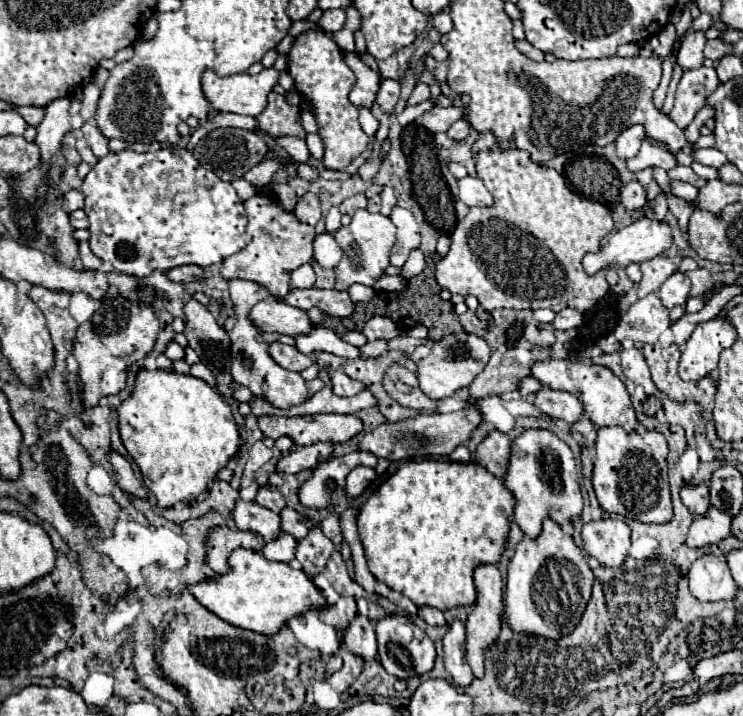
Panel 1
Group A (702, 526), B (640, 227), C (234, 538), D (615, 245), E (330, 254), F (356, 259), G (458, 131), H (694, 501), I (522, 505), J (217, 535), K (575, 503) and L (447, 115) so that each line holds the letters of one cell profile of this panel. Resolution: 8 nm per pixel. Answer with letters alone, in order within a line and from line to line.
A
B D
C J
E
F
G
H
I K
L

